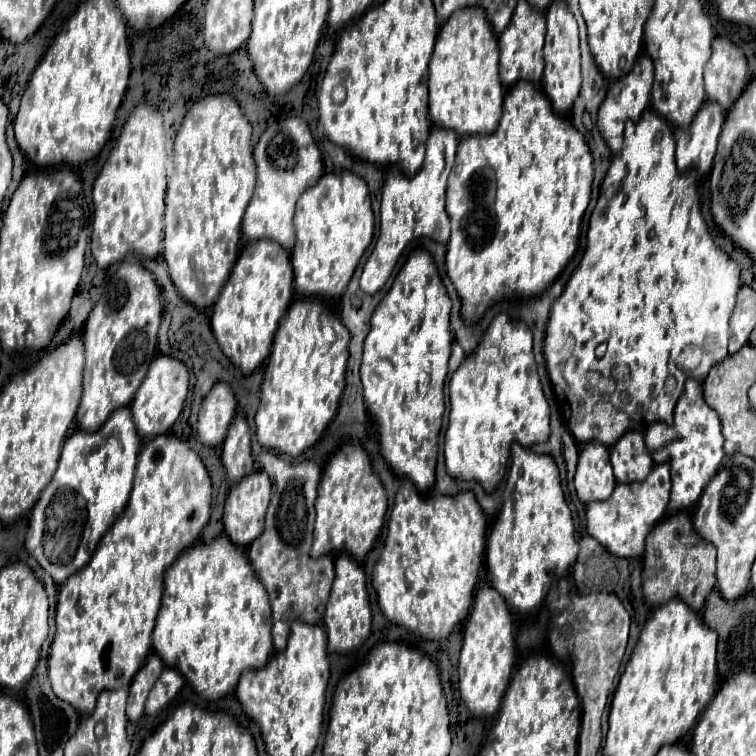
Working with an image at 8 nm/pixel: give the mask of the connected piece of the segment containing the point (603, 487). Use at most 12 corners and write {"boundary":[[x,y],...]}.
{"boundary":[[584,443],[574,475],[582,503],[604,501],[616,479],[608,447]]}

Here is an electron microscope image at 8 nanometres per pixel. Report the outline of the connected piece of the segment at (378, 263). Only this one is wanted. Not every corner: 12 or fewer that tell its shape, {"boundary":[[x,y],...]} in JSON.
{"boundary":[[432,127],[414,177],[388,171],[360,287],[376,293],[416,237],[450,239],[458,135]]}

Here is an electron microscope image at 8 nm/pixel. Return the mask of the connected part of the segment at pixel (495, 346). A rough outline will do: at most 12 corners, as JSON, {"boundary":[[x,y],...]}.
{"boundary":[[494,317],[450,379],[446,469],[488,493],[550,437],[532,331]]}

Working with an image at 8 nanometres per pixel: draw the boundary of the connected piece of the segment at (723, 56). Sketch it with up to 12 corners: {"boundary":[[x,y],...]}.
{"boundary":[[712,41],[704,67],[710,101],[728,111],[748,81],[740,47]]}

